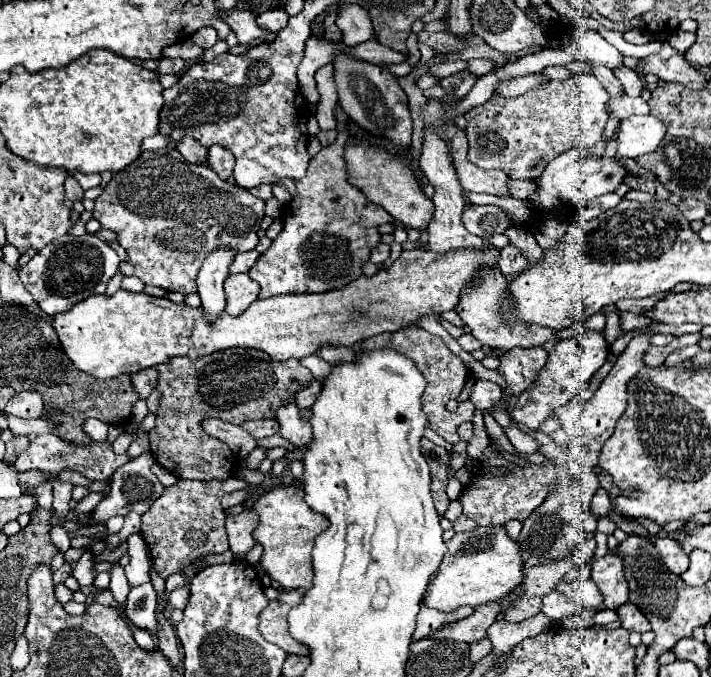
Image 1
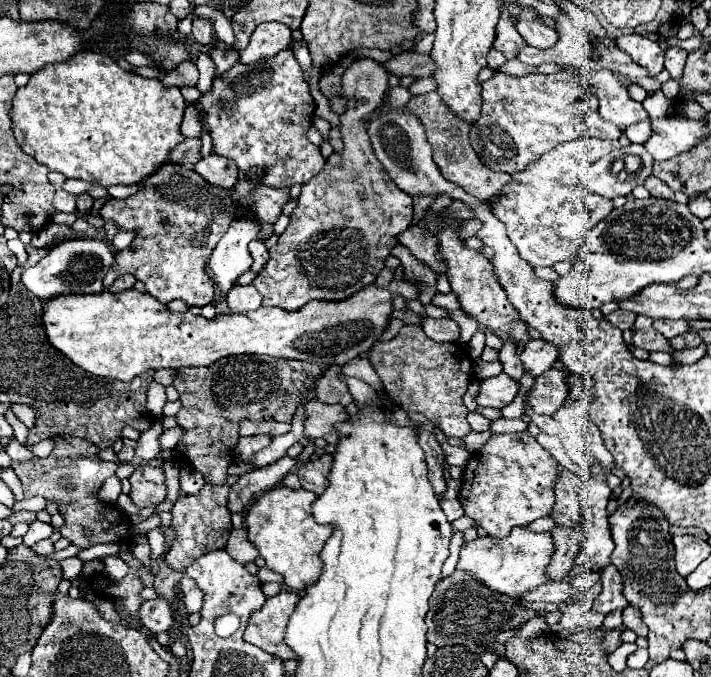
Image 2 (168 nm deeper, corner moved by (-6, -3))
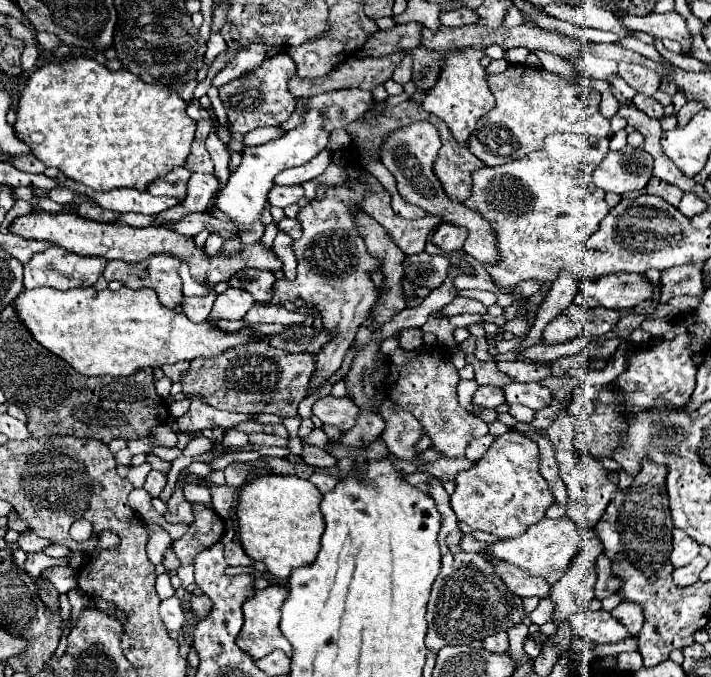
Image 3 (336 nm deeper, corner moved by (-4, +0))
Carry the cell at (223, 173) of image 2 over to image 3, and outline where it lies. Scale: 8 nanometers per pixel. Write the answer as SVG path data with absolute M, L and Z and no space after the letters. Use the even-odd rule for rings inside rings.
M192 173L190 181L188 181L188 195L184 199L184 203L162 211L156 219L156 223L166 223L166 221L178 221L188 213L196 213L196 211L206 211L210 199L214 197L214 193L218 191L220 181L214 173Z

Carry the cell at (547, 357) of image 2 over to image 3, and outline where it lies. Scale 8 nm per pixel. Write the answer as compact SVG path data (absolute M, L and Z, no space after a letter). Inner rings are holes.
M558 315L554 321L550 321L546 325L544 335L542 335L542 343L544 345L560 345L560 343L574 339L576 335L578 335L578 331L576 331L574 321L566 315Z

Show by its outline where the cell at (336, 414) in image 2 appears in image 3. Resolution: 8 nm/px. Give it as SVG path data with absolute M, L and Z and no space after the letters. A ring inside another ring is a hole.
M324 397L312 405L312 415L316 415L324 425L334 425L342 433L356 425L358 405L350 397Z

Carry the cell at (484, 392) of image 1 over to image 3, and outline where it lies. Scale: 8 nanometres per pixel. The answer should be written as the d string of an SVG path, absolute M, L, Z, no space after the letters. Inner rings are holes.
M480 385L472 397L474 405L484 405L484 407L498 407L502 403L506 403L504 391L502 387L494 387L494 385Z

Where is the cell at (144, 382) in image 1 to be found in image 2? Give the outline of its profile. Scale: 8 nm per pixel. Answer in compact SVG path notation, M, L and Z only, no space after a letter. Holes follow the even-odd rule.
M156 370L154 372L154 380L160 382L162 386L172 386L176 374L178 374L178 370Z

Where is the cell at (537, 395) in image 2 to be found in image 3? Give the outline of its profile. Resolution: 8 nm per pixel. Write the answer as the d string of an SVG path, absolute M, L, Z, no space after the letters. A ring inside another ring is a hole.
M510 383L504 387L506 403L520 403L534 411L552 403L552 391L540 383Z

